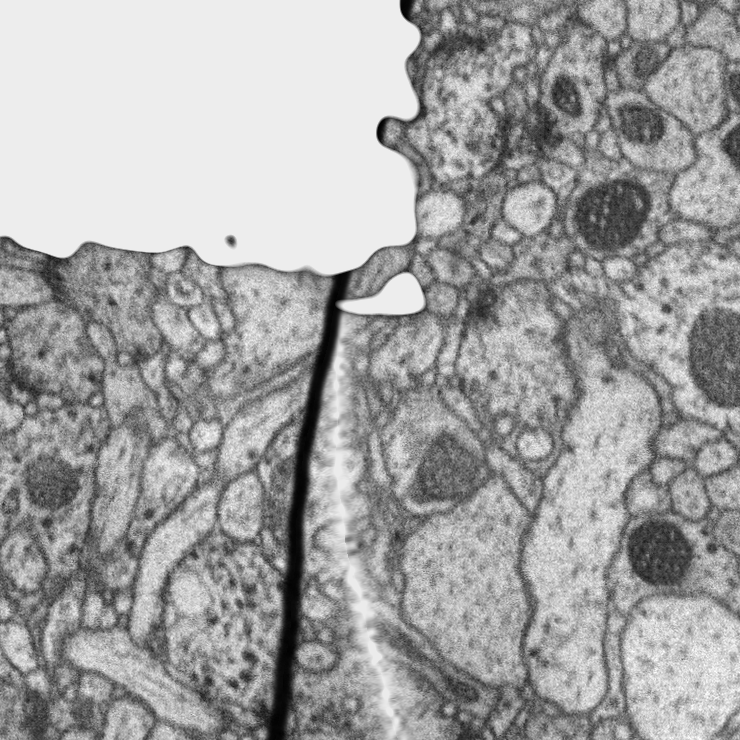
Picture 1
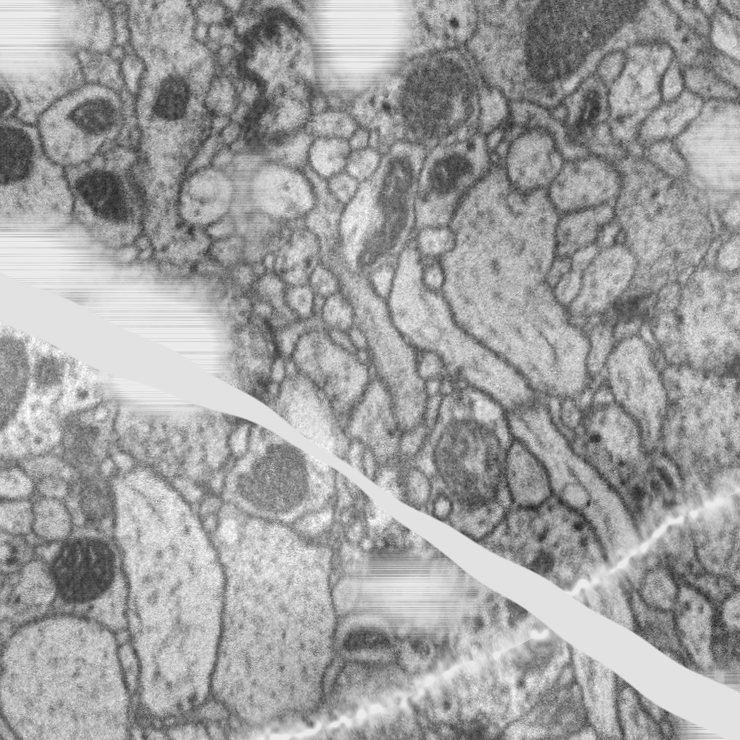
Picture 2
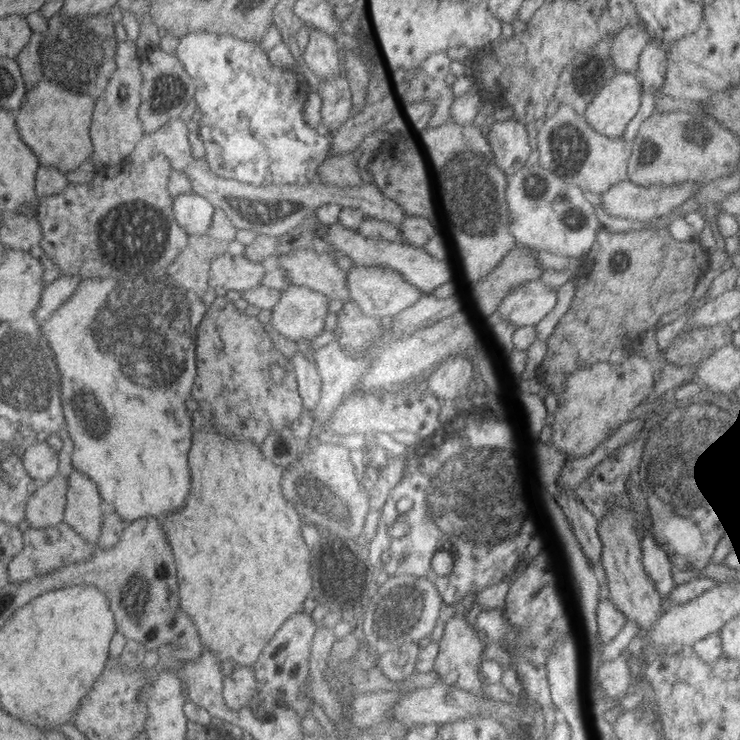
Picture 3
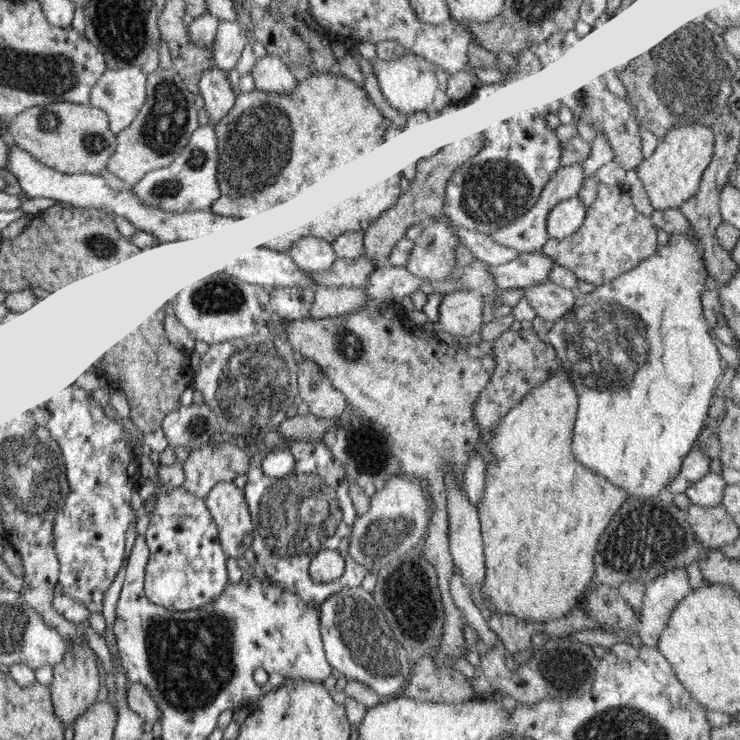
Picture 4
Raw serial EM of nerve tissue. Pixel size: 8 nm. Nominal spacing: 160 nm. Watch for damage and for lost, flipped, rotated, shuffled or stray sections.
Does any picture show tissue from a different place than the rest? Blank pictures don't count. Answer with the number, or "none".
none

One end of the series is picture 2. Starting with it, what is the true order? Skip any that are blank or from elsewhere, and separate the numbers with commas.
2, 1, 3, 4

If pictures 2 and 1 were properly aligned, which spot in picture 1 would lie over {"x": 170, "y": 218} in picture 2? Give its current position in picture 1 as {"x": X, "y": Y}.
{"x": 569, "y": 228}

